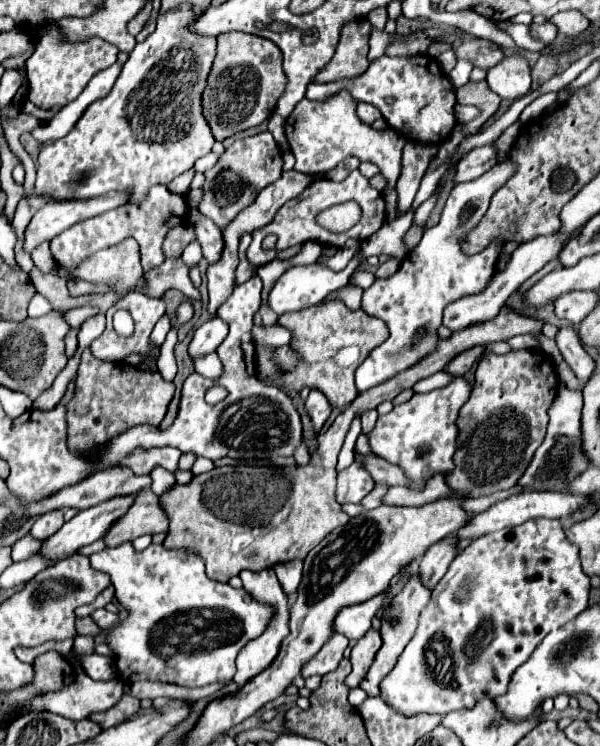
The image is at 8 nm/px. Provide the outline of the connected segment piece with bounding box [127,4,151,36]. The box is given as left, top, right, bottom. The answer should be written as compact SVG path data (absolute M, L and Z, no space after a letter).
M147 4L147 6L145 6L145 8L143 8L143 10L141 10L141 12L139 12L131 22L129 22L127 28L129 28L129 32L131 32L133 36L141 32L141 28L145 26L145 22L149 20L149 14L151 14L151 4Z

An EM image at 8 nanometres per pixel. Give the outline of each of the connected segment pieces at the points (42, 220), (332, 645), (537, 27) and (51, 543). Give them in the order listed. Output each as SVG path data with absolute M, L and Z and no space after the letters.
M107 194L91 200L63 200L45 204L29 222L23 236L23 250L31 254L39 244L53 240L75 222L93 218L125 204L125 194Z
M333 634L333 636L329 638L329 642L321 648L321 652L319 652L311 662L305 664L301 676L303 676L303 678L309 678L309 676L313 676L313 674L323 676L323 674L335 670L335 668L339 666L341 658L343 658L343 652L345 652L347 644L349 644L349 640L345 640L345 636Z
M549 20L545 24L531 24L529 30L531 30L531 36L537 38L539 42L543 42L543 44L551 44L557 36L557 26L551 24Z
M117 496L115 500L107 500L103 504L97 504L93 508L87 508L87 510L77 512L77 516L73 520L65 522L53 536L49 536L43 542L43 548L37 552L37 556L45 558L45 560L51 560L51 562L59 562L59 560L65 560L67 556L71 556L73 552L77 552L81 546L87 546L87 544L99 540L109 530L109 526L115 520L119 520L129 510L129 506L133 504L133 498L135 496Z

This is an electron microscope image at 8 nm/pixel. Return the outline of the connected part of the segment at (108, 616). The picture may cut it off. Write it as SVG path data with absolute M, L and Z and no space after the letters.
M105 608L95 610L91 616L93 616L93 620L95 620L103 630L109 630L109 628L113 628L113 626L119 622L119 614L113 614L113 612L105 610Z

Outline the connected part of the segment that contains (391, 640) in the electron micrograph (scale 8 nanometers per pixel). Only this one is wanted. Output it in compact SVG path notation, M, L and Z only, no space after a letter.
M413 574L409 580L407 580L407 584L403 586L403 590L397 594L397 596L393 596L393 600L389 602L389 606L385 608L385 616L383 616L383 626L381 626L381 638L383 638L383 646L379 648L379 652L377 652L377 656L375 656L375 662L373 662L373 666L369 668L369 672L367 672L367 676L361 680L361 688L367 692L367 696L375 697L379 696L379 684L381 684L381 680L393 670L393 664L397 664L397 658L401 656L401 652L405 650L405 646L409 644L409 640L413 638L413 634L415 634L415 630L417 630L417 622L419 622L419 614L421 614L421 610L425 608L425 604L429 604L429 596L431 596L431 590L427 590L423 584L421 584L421 580L419 580L419 576L417 574Z

